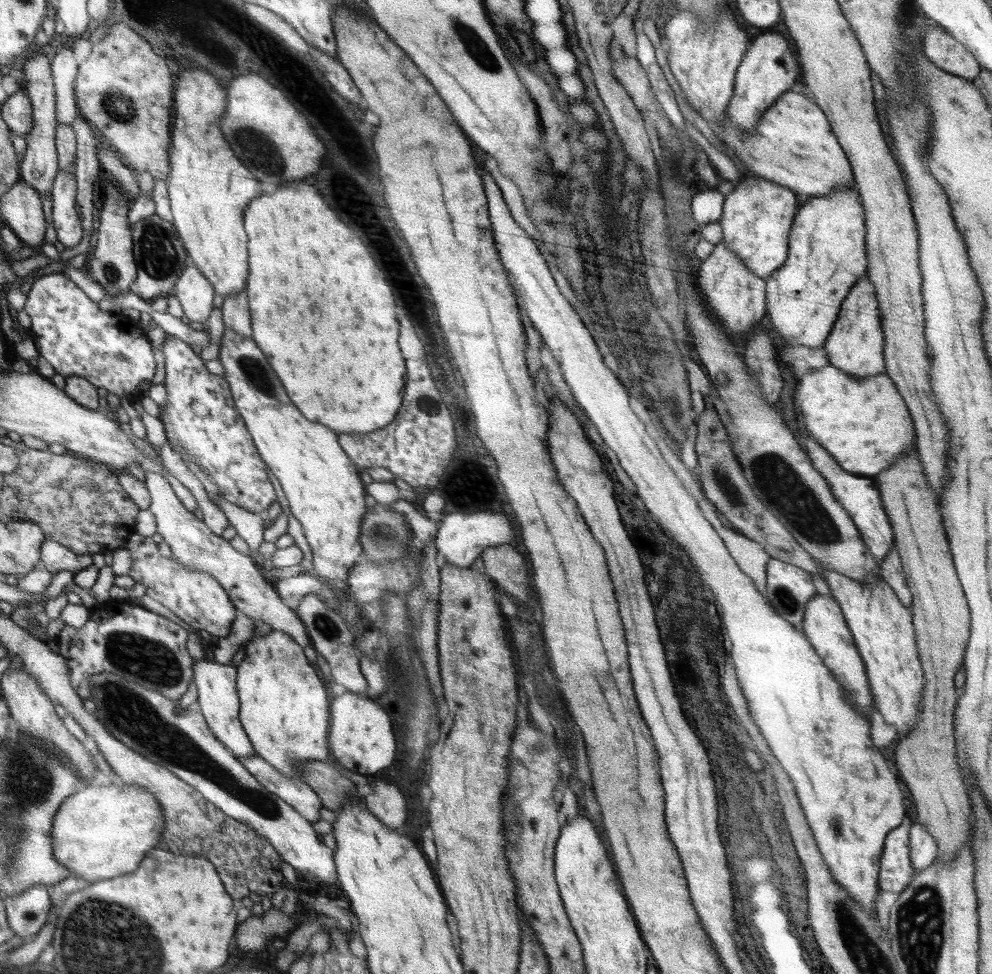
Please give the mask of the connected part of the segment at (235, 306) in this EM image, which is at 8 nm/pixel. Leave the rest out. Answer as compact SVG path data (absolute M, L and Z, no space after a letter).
M242 289L233 295L228 295L224 300L221 314L225 328L230 328L240 336L252 338L252 328L250 328L250 310L248 310L248 299L246 289Z

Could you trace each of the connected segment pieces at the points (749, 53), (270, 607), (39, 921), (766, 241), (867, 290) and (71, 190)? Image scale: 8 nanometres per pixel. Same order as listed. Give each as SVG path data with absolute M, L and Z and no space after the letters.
M771 31L755 38L745 52L735 74L733 95L726 115L741 131L752 132L764 112L802 76L800 62L790 47L784 36Z
M146 472L144 483L149 490L148 510L154 514L156 532L170 546L173 556L180 564L214 576L230 594L230 598L242 614L253 620L262 620L270 624L273 630L288 633L288 636L294 637L302 648L312 646L307 625L296 616L294 610L290 610L290 606L286 606L286 602L280 600L276 590L262 578L256 564L248 556L234 550L230 543L222 540L204 521L200 521L192 511L188 511L163 475L158 472Z
M37 884L20 895L4 897L3 901L8 925L12 927L16 937L32 938L47 923L51 910L51 897L47 886Z
M763 177L736 182L734 190L725 196L723 213L718 222L722 240L754 275L766 280L787 259L789 234L798 205L792 189Z
M864 276L850 289L840 308L838 319L824 344L830 366L854 378L885 373L884 334L880 327L878 304L875 286L868 277Z
M74 168L71 172L61 170L55 179L52 188L52 218L57 232L57 240L66 247L72 248L80 244L82 240L82 228L80 228L80 218L76 212L76 180L74 180Z

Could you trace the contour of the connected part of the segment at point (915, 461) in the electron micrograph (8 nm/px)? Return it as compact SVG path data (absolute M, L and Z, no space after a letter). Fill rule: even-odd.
M914 447L900 455L897 461L880 474L874 476L880 491L884 510L892 525L895 547L899 552L902 568L912 594L910 606L913 614L916 646L919 652L921 667L925 676L925 687L921 692L921 708L919 720L913 730L900 738L895 749L896 774L904 780L904 784L916 802L917 822L934 837L936 841L937 862L947 864L956 857L956 853L967 844L971 832L971 804L966 789L962 784L961 768L957 761L954 736L954 711L959 697L959 690L954 686L954 675L962 666L967 642L970 638L971 611L967 605L961 582L953 563L949 540L943 525L943 516L938 507L938 498L929 488L922 465L919 461L918 448Z

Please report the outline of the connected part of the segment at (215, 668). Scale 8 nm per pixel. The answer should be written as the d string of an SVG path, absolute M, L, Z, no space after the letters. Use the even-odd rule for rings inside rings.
M204 659L195 660L194 667L194 684L196 684L198 692L197 701L211 732L215 733L215 736L223 741L235 756L247 758L247 756L254 755L251 740L248 740L249 736L243 727L243 721L238 720L238 710L240 710L242 702L238 702L238 692L236 692L238 686L236 667L233 664L222 666L219 662L204 662Z

